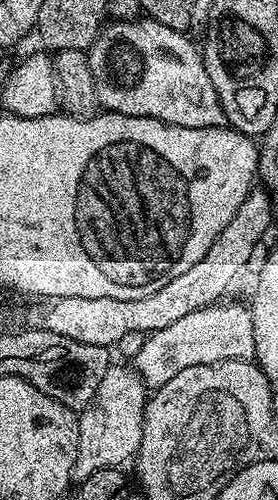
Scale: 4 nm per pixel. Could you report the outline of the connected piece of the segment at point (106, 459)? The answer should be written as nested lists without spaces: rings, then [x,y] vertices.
[[[123,363],[112,364],[111,368],[105,371],[105,379],[101,379],[100,385],[97,386],[97,395],[93,395],[91,402],[78,414],[77,463],[71,472],[72,482],[78,483],[89,479],[93,471],[126,466],[126,461],[128,464],[139,450],[143,430],[143,412],[147,410],[149,390],[134,368],[127,366],[126,369],[119,364]]]

